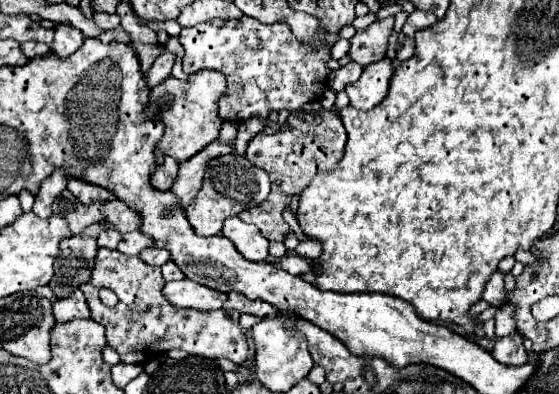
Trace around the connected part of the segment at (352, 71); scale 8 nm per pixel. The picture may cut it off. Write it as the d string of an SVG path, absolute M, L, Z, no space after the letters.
M351 62L351 64L347 64L347 66L341 66L339 70L331 72L331 76L329 76L331 82L329 82L329 86L339 92L339 90L343 90L345 86L353 84L353 82L361 76L361 72L363 72L363 66L355 64L355 62Z

